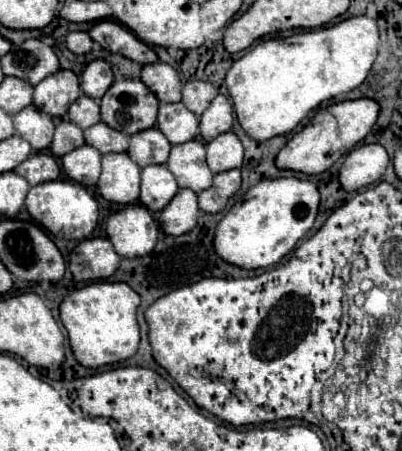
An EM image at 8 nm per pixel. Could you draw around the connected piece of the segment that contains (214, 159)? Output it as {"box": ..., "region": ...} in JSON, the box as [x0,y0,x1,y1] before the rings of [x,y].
{"box":[205,131,243,173],"region":[[[227,131],[205,145],[207,165],[213,173],[241,167],[243,163],[243,145],[233,131]]]}

